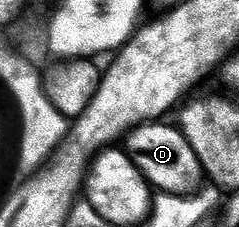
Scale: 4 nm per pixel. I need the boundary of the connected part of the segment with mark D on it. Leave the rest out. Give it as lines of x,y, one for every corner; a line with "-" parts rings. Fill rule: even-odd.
153,121
151,123
143,123
141,127
132,128
123,140
122,147
123,150
128,152
136,168
144,174
144,178
148,180
149,184
157,192
165,192
172,195
189,195
198,191
205,180
204,170
190,145
190,141
186,141
184,132
180,130
179,126
172,124
171,127
168,121

